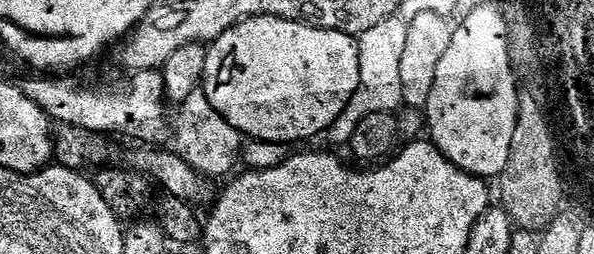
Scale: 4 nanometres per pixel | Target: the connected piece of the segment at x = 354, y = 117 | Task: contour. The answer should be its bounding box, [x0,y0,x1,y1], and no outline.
[330,17,408,144]

